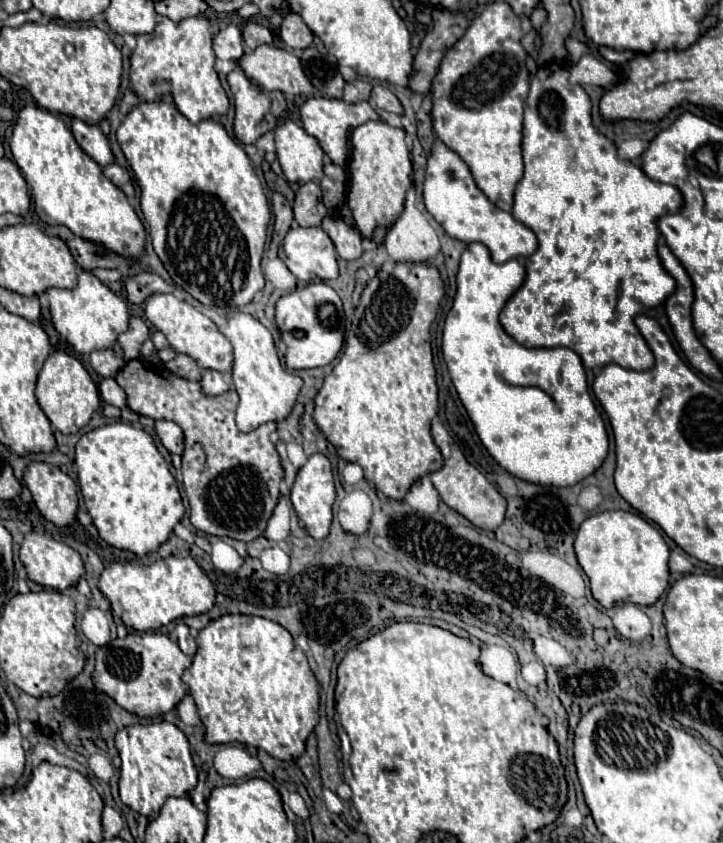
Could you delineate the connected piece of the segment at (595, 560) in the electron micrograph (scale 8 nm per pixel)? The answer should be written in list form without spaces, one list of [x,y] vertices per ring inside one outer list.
[[[607,510],[589,516],[577,532],[575,554],[583,572],[589,576],[593,598],[603,608],[611,608],[617,602],[655,604],[669,586],[669,548],[659,530],[639,514]]]

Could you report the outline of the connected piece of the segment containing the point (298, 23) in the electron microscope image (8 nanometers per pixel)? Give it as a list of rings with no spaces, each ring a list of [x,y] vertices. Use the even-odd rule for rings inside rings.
[[[289,12],[283,18],[279,34],[281,34],[281,40],[291,48],[307,48],[313,44],[313,32],[307,28],[303,18],[295,12]]]

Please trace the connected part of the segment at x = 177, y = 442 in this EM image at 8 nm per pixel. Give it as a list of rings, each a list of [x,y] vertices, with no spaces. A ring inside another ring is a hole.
[[[157,420],[155,422],[155,432],[161,440],[161,444],[171,452],[171,454],[181,454],[183,452],[183,430],[169,420]]]

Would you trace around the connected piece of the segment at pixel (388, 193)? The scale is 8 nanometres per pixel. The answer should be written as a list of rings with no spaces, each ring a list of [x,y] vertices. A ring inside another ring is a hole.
[[[365,122],[351,132],[353,156],[349,162],[349,194],[347,204],[353,214],[351,226],[361,238],[373,238],[377,228],[389,228],[399,220],[405,204],[405,194],[411,188],[411,156],[405,144],[405,132],[387,122]]]

